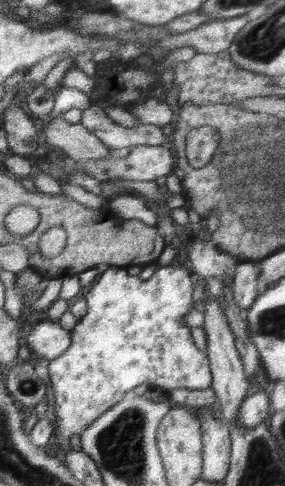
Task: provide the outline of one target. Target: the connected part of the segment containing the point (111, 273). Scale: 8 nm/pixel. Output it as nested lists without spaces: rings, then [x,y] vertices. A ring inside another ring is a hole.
[[[169,265],[156,266],[150,279],[141,280],[130,276],[125,267],[108,266],[91,286],[84,291],[87,312],[71,330],[71,343],[66,351],[50,361],[48,367],[51,387],[54,388],[54,415],[56,447],[72,435],[81,435],[98,417],[112,406],[132,394],[134,387],[148,383],[151,389],[160,387],[172,392],[176,389],[207,389],[214,376],[210,359],[205,351],[200,351],[192,338],[192,327],[182,327],[178,323],[180,315],[192,309],[190,301],[190,271]]]

